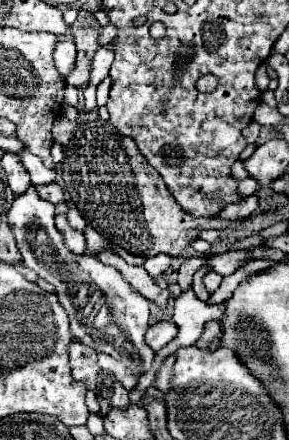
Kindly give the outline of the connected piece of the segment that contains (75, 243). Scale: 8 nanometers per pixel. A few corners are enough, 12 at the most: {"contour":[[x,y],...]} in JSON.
{"contour":[[56,215],[56,229],[74,255],[86,253],[84,235],[74,231],[66,215]]}

